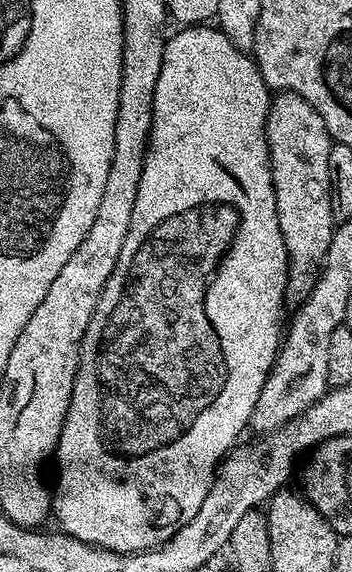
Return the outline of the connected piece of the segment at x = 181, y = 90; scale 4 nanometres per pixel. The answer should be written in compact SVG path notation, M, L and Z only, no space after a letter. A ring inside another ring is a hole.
M189 23L177 34L170 36L163 47L163 67L159 67L159 83L155 83L153 96L153 126L149 132L149 148L145 151L143 175L139 179L139 195L135 195L135 211L131 211L131 228L127 231L127 239L123 239L123 251L119 251L119 263L115 263L115 271L111 271L111 279L101 292L99 303L95 307L95 315L91 315L91 323L83 335L79 367L75 375L75 387L71 391L71 403L67 411L67 419L63 423L63 431L59 435L55 465L57 461L57 489L51 493L51 513L59 524L60 532L71 535L88 545L98 545L100 549L110 549L116 553L143 553L147 549L155 549L165 541L171 540L183 526L195 519L195 511L203 507L203 499L207 499L207 491L213 482L213 475L217 472L222 457L242 440L241 432L250 428L249 420L255 411L255 403L259 403L259 391L263 391L263 383L269 378L270 371L277 358L277 351L283 340L283 321L281 325L281 312L287 302L287 286L289 284L289 252L283 243L283 231L279 231L279 215L275 211L275 187L269 166L269 148L265 138L265 124L269 114L271 90L269 84L263 79L256 61L246 50L240 49L219 27L209 23Z

